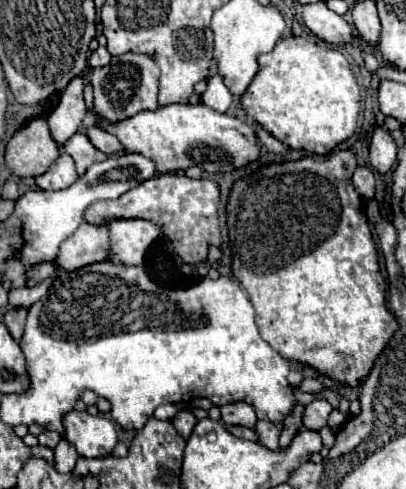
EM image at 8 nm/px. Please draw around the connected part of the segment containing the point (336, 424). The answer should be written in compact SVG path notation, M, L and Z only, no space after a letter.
M338 409L333 410L328 419L328 426L334 431L338 432L343 428L348 418L343 415Z

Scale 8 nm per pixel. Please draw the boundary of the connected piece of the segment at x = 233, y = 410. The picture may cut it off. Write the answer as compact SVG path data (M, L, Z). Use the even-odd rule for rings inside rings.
M230 402L220 408L222 410L222 422L226 426L244 426L244 428L254 428L258 422L256 412L252 406L246 402Z

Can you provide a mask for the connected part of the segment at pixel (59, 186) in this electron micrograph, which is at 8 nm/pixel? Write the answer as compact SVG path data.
M66 152L58 156L58 160L48 168L48 172L36 176L36 184L42 190L64 190L70 184L74 184L74 180L78 180L78 174L72 156L66 156Z

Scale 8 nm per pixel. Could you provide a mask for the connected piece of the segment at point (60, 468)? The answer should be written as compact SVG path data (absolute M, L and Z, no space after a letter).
M62 438L60 444L54 448L54 468L56 468L56 472L72 472L76 460L78 460L78 454L76 454L74 446L68 444Z

